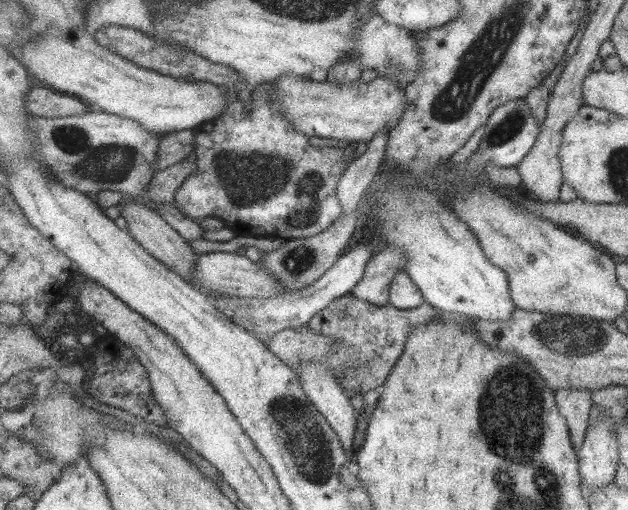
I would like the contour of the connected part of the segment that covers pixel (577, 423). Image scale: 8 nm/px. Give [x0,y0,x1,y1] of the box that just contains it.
[555,386,594,451]

